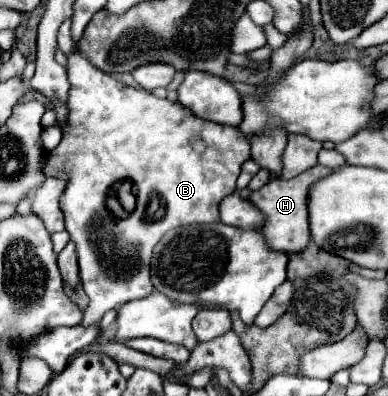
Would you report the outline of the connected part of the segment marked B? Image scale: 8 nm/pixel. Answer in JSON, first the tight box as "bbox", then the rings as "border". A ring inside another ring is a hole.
{"bbox":[44,46,250,327],"border":[[[78,46],[68,58],[66,70],[70,78],[68,116],[58,124],[62,142],[48,154],[44,174],[66,182],[60,196],[60,210],[66,218],[66,230],[76,244],[82,286],[90,298],[81,322],[87,327],[98,323],[104,312],[152,294],[150,256],[166,230],[220,220],[218,204],[224,196],[234,192],[240,166],[250,158],[250,140],[234,126],[202,120],[192,116],[192,112],[178,102],[160,100],[152,92],[118,82],[110,74],[94,68],[78,52]],[[120,192],[128,192],[134,198],[132,210],[122,206]]]}

